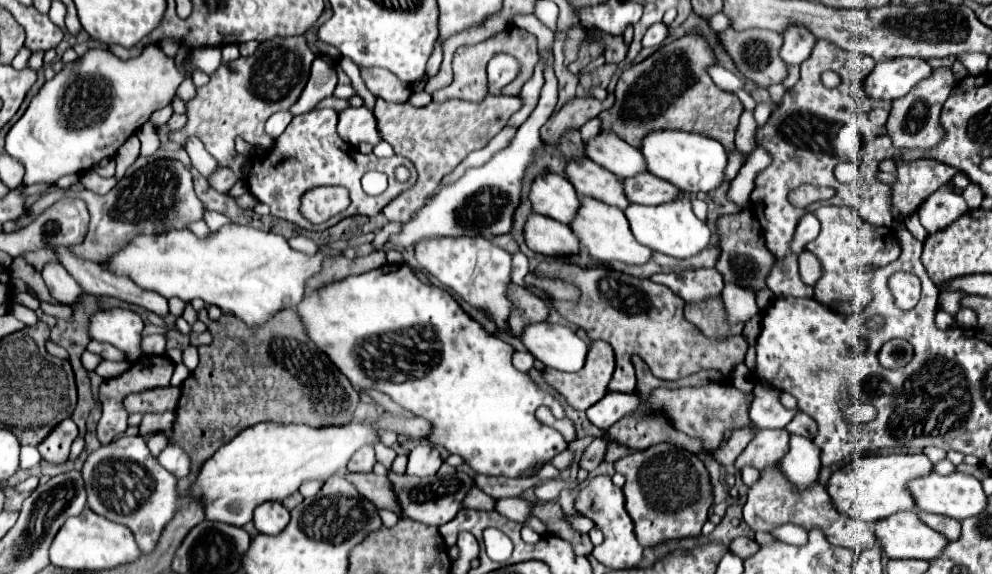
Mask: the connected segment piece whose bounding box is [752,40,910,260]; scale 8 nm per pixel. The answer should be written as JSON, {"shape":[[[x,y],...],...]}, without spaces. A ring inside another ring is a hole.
{"shape":[[[818,40],[812,56],[800,66],[800,82],[786,92],[784,102],[772,112],[770,120],[766,122],[764,128],[760,128],[756,132],[756,142],[760,142],[774,158],[774,162],[770,164],[770,168],[766,168],[758,178],[756,178],[756,188],[752,192],[752,206],[754,206],[754,216],[758,218],[762,230],[764,230],[764,240],[766,240],[766,248],[778,258],[786,258],[792,254],[790,250],[790,242],[794,236],[794,228],[798,224],[798,220],[804,216],[806,208],[796,208],[790,204],[788,196],[792,190],[796,190],[802,184],[814,184],[814,186],[830,186],[836,190],[836,194],[830,200],[820,200],[812,206],[808,206],[808,210],[814,210],[818,206],[848,206],[854,208],[860,218],[864,218],[866,222],[875,226],[891,227],[893,223],[891,208],[891,190],[889,184],[884,184],[878,180],[878,166],[882,160],[908,160],[910,152],[898,150],[892,146],[892,140],[886,132],[886,118],[890,114],[890,102],[876,102],[872,98],[868,98],[864,94],[864,78],[868,76],[868,72],[874,68],[874,60],[866,54],[850,54],[846,50],[838,50],[838,46],[834,46],[834,42],[826,42],[826,40]],[[824,70],[834,70],[842,76],[840,86],[836,88],[826,88],[820,80],[820,74]],[[792,154],[798,154],[802,160],[794,162]],[[842,160],[858,160],[858,168],[860,174],[856,178],[856,182],[852,184],[842,184],[836,180],[834,176],[834,166]]]}

